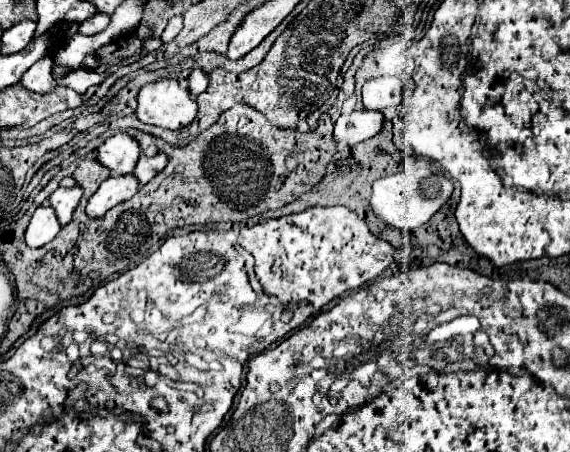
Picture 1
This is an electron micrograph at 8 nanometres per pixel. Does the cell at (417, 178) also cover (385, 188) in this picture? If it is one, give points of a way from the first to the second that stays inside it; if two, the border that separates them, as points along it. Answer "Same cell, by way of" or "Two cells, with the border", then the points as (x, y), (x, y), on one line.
Same cell, by way of (401, 186)

